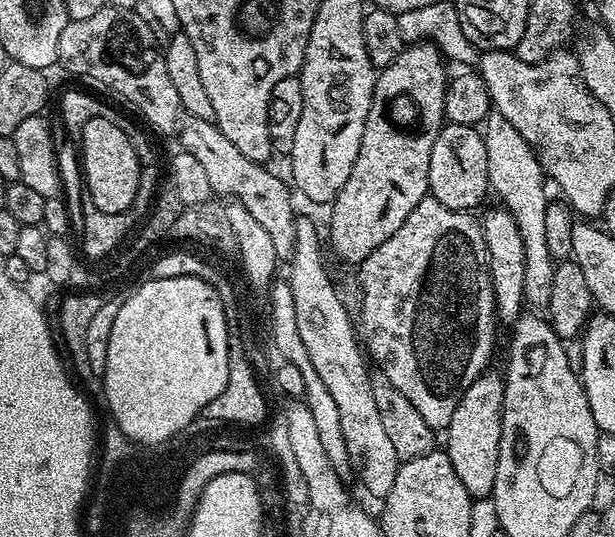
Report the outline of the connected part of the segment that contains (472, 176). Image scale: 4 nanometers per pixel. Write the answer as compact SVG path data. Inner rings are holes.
M443 124L440 135L436 135L436 143L432 143L432 163L428 163L429 196L435 197L444 207L474 211L474 208L485 199L490 189L488 179L488 151L481 132L472 125Z

